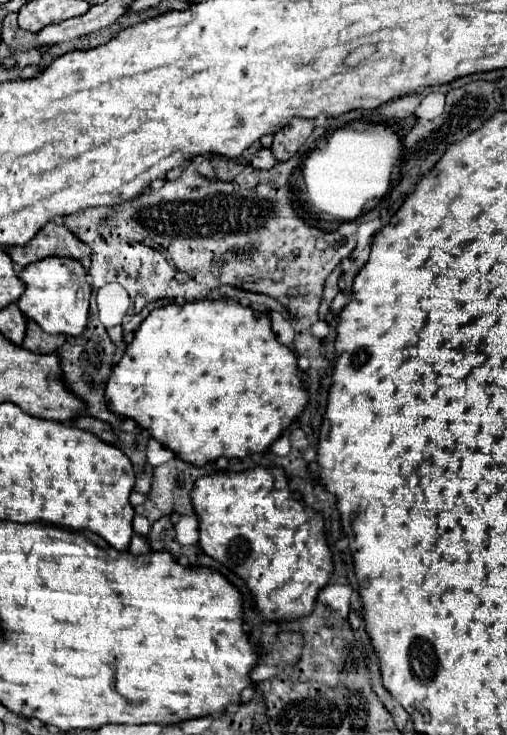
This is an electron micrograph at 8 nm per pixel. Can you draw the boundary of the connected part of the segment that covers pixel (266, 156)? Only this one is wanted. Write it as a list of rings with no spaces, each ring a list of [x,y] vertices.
[[[259,149],[259,153],[251,159],[251,165],[255,169],[271,169],[275,163],[277,163],[277,159],[273,157],[271,149]]]

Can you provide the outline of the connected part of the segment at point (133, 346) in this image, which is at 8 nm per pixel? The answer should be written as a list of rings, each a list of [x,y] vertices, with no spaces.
[[[201,299],[183,305],[171,303],[149,313],[111,371],[105,399],[109,411],[133,419],[181,461],[203,467],[223,455],[243,459],[251,453],[263,453],[279,439],[307,405],[309,397],[301,387],[301,377],[297,355],[277,341],[267,315],[263,319],[261,313],[231,299]]]

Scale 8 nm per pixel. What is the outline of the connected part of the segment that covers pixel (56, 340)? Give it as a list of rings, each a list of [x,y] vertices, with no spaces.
[[[27,319],[23,349],[39,353],[39,355],[47,355],[47,353],[55,353],[63,343],[65,343],[65,335],[43,333],[43,329],[39,329],[39,325],[35,325],[35,321]]]

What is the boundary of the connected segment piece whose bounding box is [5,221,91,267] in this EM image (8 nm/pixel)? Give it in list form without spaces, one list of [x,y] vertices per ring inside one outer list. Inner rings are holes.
[[[55,221],[43,225],[41,231],[27,245],[7,247],[5,251],[17,267],[25,267],[45,257],[81,259],[83,255],[91,253],[89,247],[81,239],[77,239],[63,223],[55,223]]]

